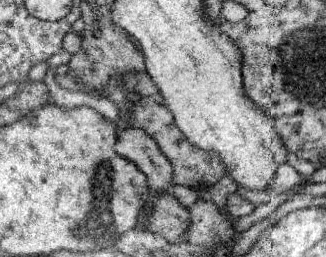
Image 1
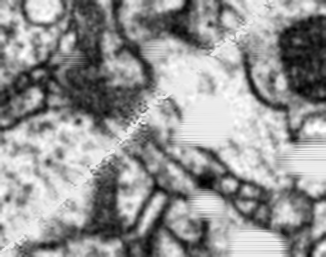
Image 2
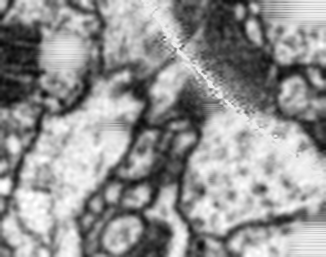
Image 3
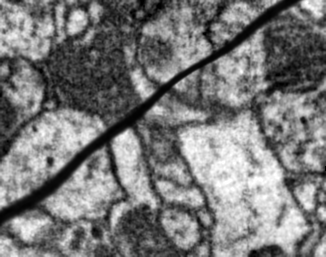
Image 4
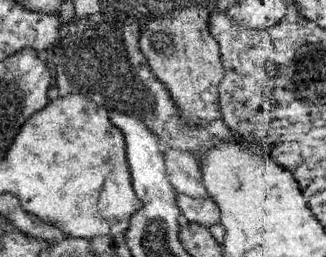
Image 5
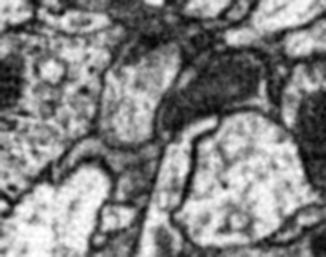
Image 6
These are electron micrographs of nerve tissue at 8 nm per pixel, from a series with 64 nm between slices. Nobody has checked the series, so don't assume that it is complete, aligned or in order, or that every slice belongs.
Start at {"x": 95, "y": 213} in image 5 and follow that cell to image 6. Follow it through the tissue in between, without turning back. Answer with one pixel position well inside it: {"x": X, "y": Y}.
{"x": 248, "y": 179}

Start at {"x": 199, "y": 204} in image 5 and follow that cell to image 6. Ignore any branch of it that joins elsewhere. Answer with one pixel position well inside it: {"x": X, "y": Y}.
{"x": 113, "y": 218}

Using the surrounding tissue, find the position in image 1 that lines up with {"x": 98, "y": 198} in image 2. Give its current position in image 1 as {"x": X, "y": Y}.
{"x": 94, "y": 205}

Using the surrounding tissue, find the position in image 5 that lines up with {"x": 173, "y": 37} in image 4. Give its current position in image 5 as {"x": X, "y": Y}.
{"x": 180, "y": 27}

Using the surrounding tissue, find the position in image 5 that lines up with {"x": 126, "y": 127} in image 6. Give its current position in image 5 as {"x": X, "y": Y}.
{"x": 196, "y": 121}

